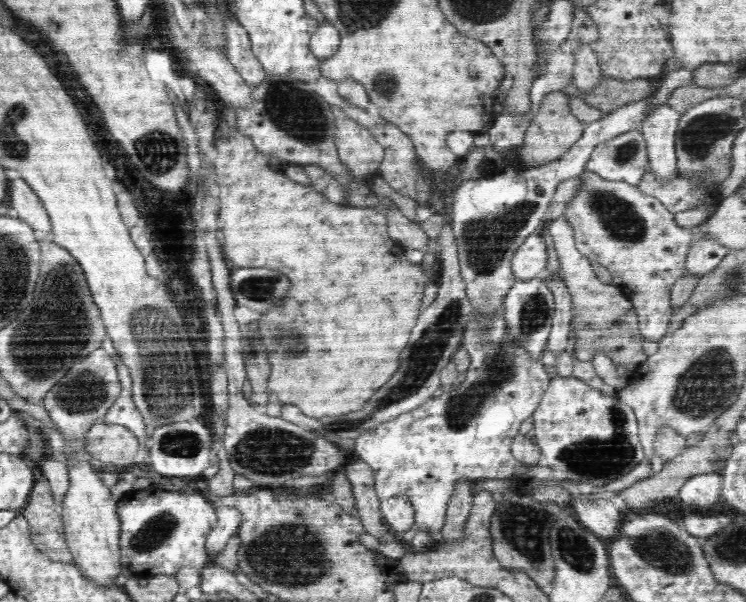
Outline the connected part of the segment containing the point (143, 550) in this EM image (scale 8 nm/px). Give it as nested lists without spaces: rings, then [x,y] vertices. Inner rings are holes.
[[[152,486],[148,487],[148,490],[130,490],[118,501],[117,511],[121,522],[119,536],[121,563],[132,574],[146,580],[157,574],[175,576],[183,566],[192,567],[200,572],[210,565],[212,555],[206,550],[206,535],[216,528],[218,517],[215,506],[202,493],[181,494],[180,491],[164,491]]]

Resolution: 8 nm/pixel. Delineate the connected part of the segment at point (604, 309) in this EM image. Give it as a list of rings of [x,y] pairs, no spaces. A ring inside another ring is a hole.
[[[562,216],[549,224],[549,232],[554,241],[554,247],[560,263],[559,274],[561,279],[566,283],[568,292],[572,299],[572,309],[574,309],[574,316],[569,326],[569,332],[577,332],[582,328],[610,328],[610,326],[617,325],[618,320],[633,310],[632,301],[624,296],[620,287],[601,282],[588,258],[582,255],[576,247],[574,239],[574,229],[571,228],[570,223],[566,217]]]

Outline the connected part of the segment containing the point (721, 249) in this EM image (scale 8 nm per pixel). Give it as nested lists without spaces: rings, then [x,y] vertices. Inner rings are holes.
[[[702,238],[690,246],[685,268],[688,273],[698,275],[701,278],[703,274],[716,268],[728,252],[730,251],[726,246],[715,242],[715,240]]]

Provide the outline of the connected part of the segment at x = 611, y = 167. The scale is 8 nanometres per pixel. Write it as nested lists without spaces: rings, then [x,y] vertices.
[[[632,129],[593,148],[587,171],[605,180],[638,186],[649,168],[647,142],[640,129]]]

